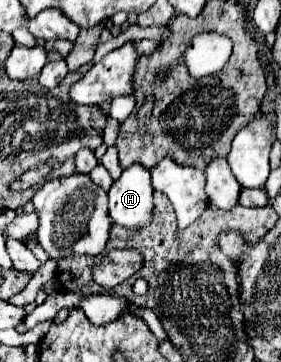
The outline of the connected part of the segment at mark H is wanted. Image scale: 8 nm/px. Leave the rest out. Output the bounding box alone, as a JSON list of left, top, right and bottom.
[108,164,154,228]

